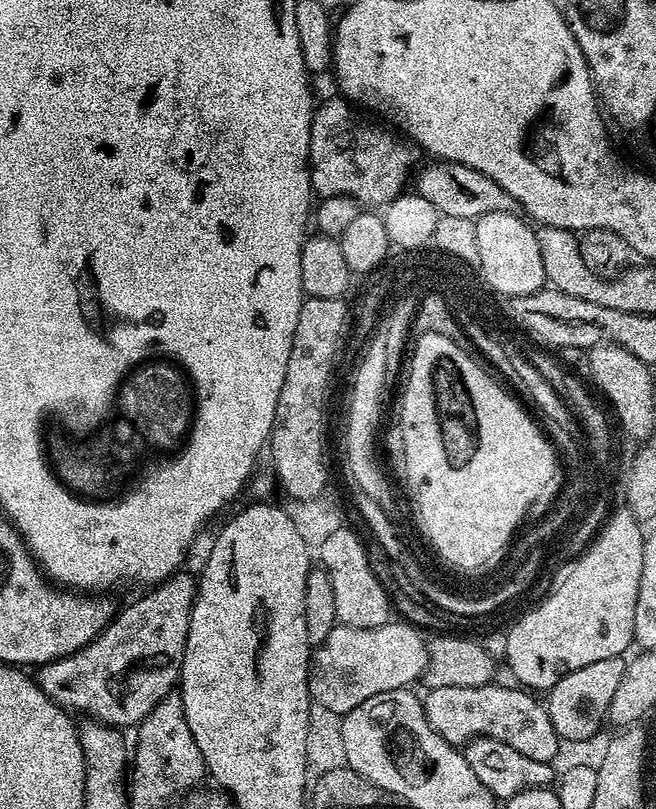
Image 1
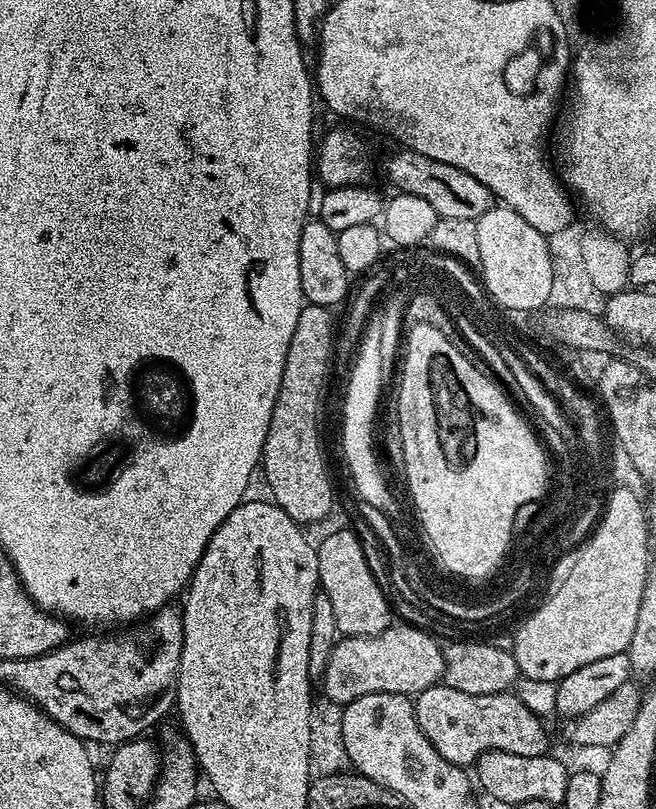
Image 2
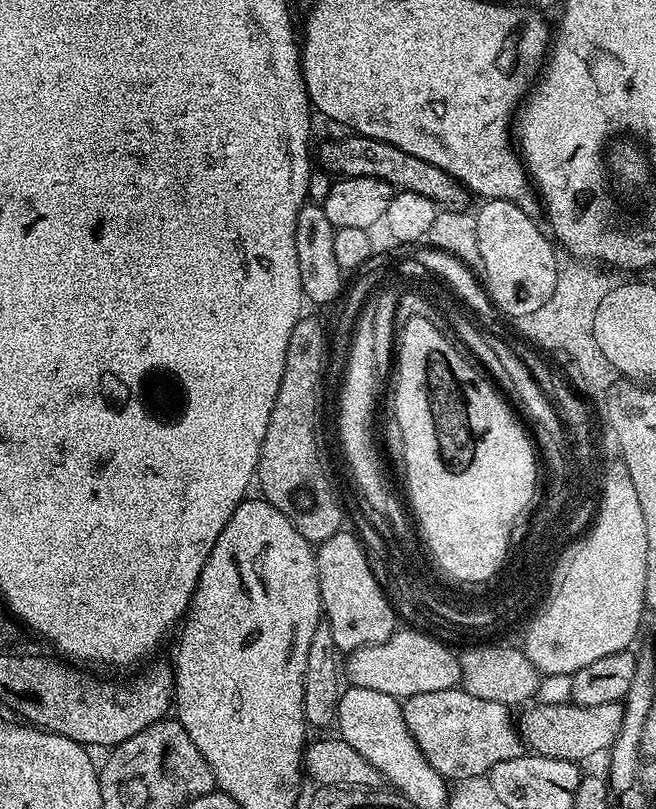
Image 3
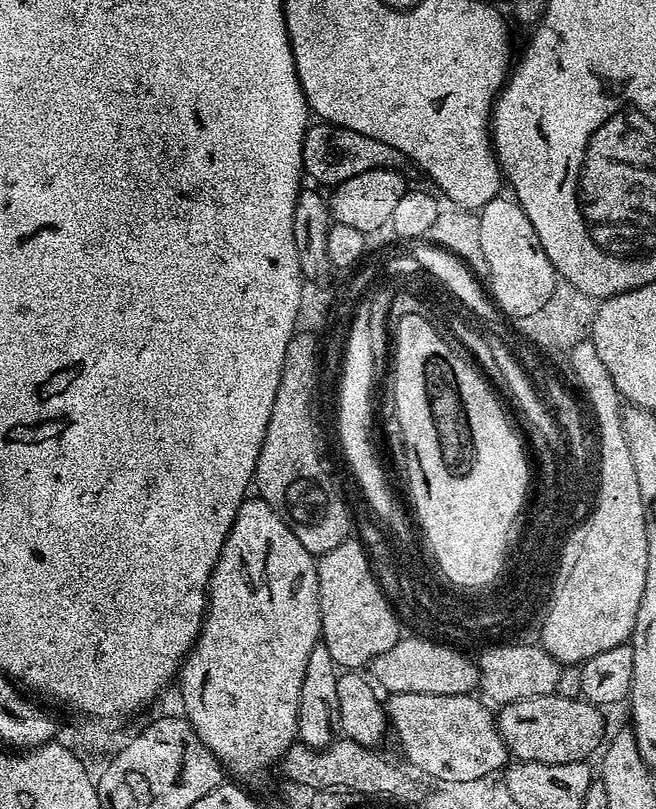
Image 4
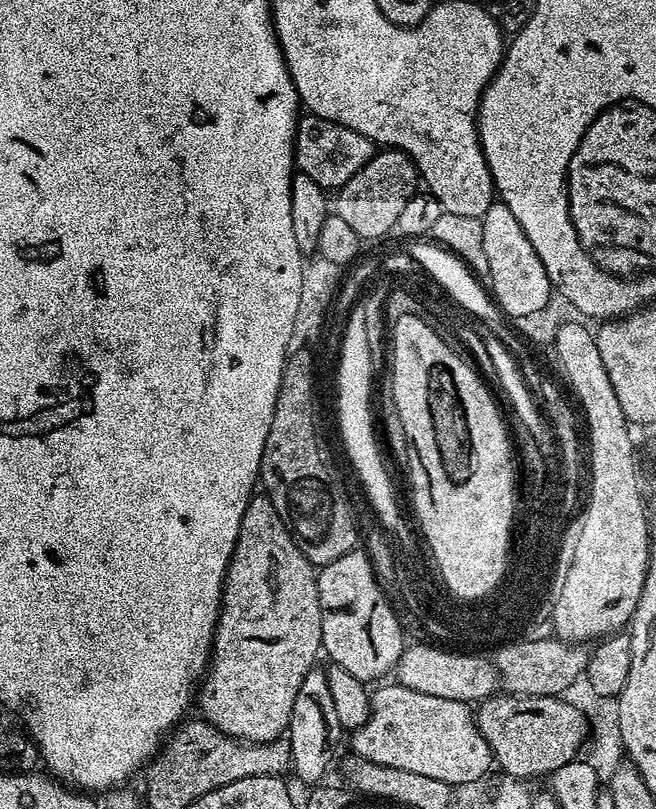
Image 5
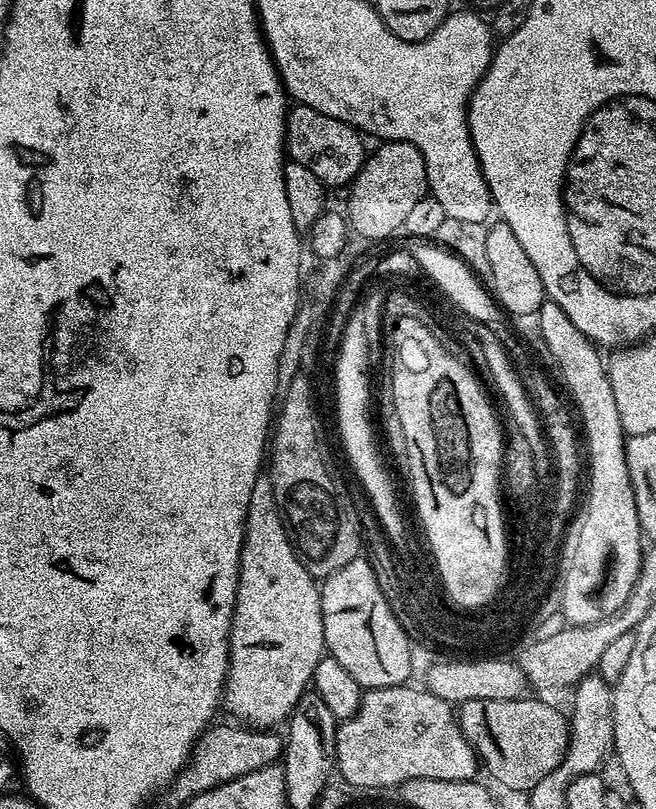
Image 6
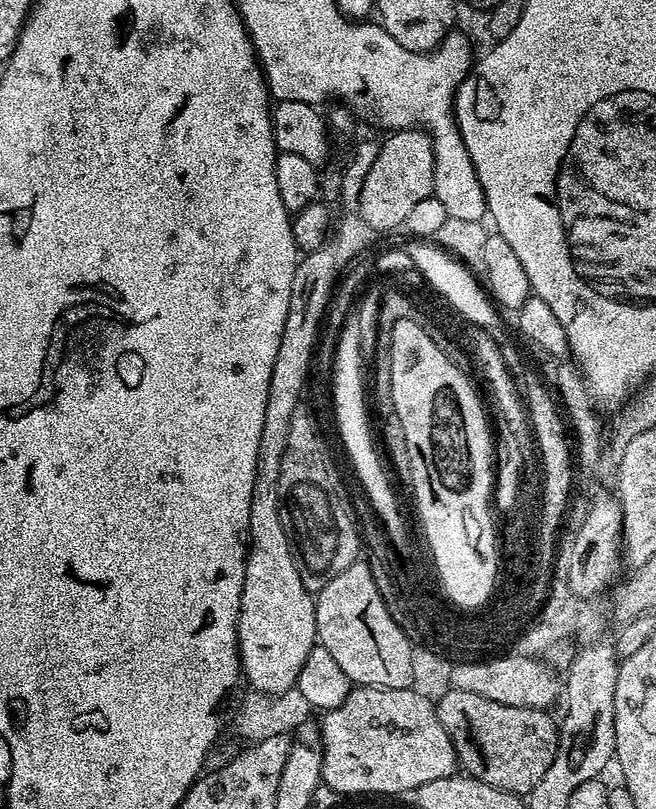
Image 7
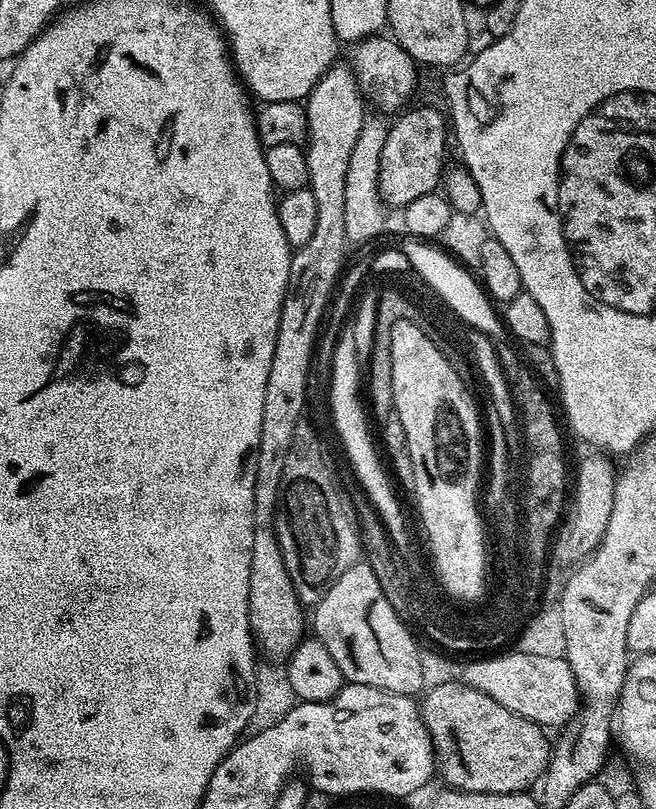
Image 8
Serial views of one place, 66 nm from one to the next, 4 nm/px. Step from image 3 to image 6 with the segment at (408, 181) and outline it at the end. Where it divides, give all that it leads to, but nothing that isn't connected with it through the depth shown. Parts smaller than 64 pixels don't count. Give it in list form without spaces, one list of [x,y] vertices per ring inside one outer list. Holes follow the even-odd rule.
[[[305,104],[293,105],[285,120],[285,149],[289,159],[305,166],[325,184],[343,189],[352,183],[366,159],[365,137],[344,120],[330,118]]]

